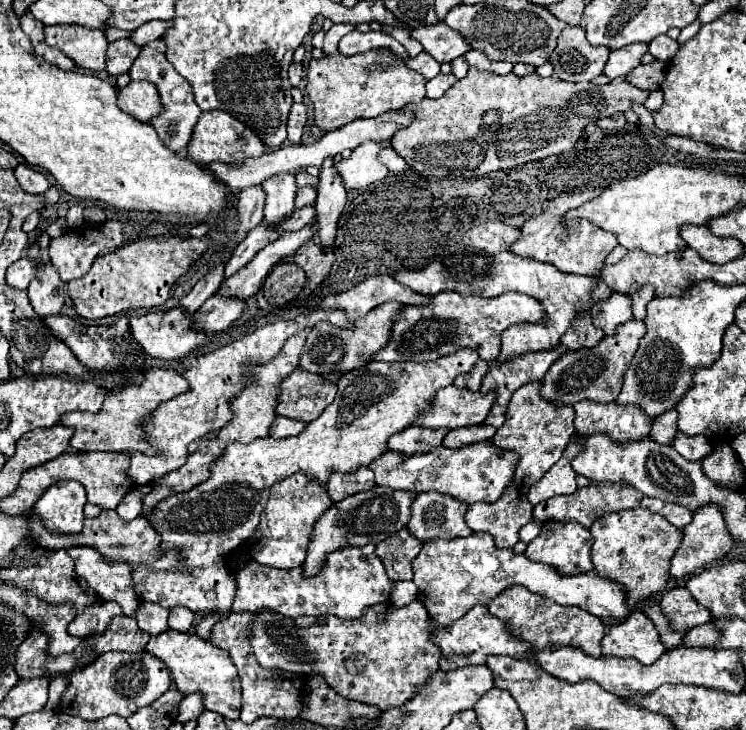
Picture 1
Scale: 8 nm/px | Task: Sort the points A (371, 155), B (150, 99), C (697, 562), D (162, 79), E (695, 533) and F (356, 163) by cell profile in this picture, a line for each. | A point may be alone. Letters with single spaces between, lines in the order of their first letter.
A F
B
C E
D

